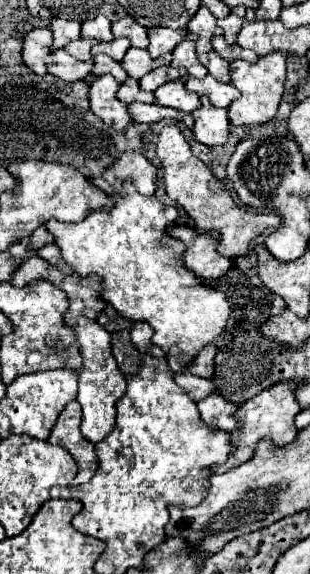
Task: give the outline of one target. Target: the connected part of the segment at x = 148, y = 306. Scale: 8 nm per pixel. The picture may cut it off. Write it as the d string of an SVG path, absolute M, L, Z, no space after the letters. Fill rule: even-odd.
M123 181L121 191L115 191L109 197L115 203L109 211L96 210L81 223L47 221L45 229L53 235L55 245L61 249L61 257L73 267L73 271L77 271L81 277L93 273L99 275L103 301L113 305L127 319L147 321L155 331L151 341L165 351L171 371L183 371L195 357L195 353L199 353L225 329L225 323L231 313L229 303L221 291L209 289L191 271L183 269L183 245L175 239L167 239L165 235L165 229L177 219L177 207L163 205L155 197L145 197L137 193L133 183L129 181Z

